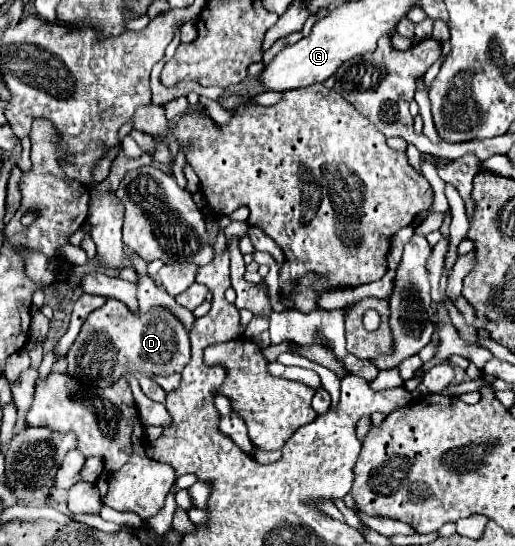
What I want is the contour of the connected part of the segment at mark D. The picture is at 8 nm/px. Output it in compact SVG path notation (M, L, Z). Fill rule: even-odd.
M110 299L102 309L96 309L88 315L88 319L82 325L80 335L76 337L74 345L70 347L68 355L68 373L78 377L80 381L96 387L108 387L112 385L118 377L128 375L128 373L150 373L150 375L172 375L172 373L182 373L182 369L190 361L190 341L184 325L164 307L152 307L148 313L132 313L122 301Z

